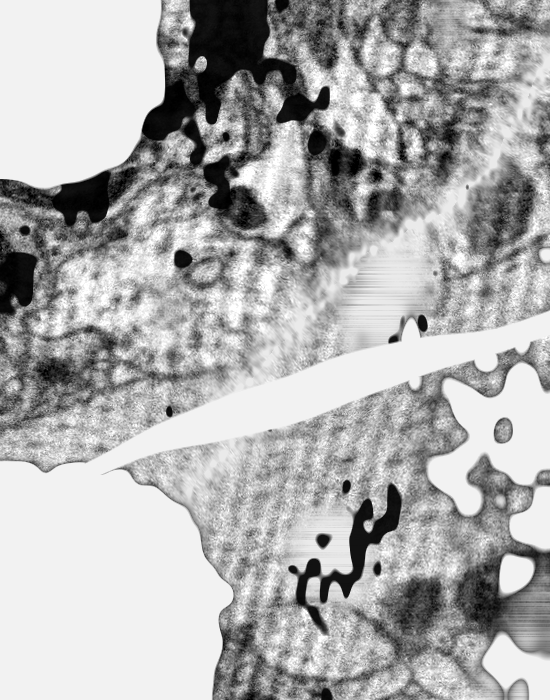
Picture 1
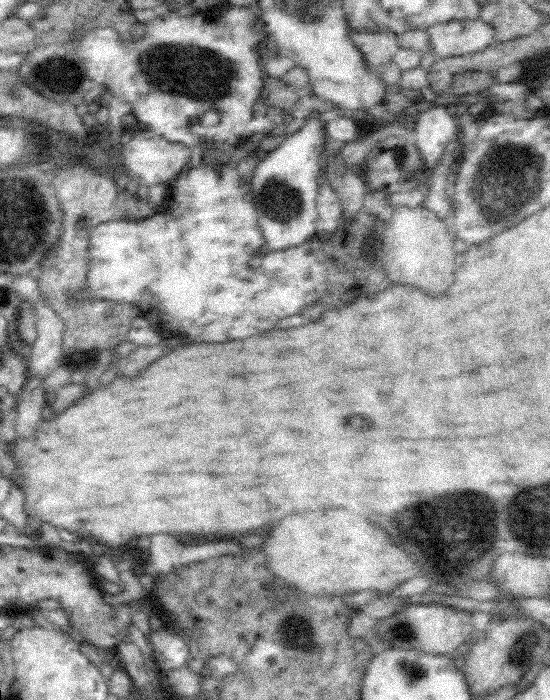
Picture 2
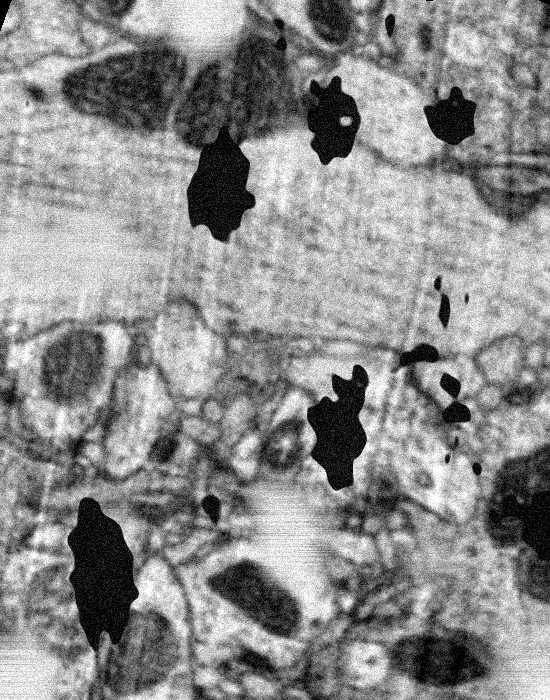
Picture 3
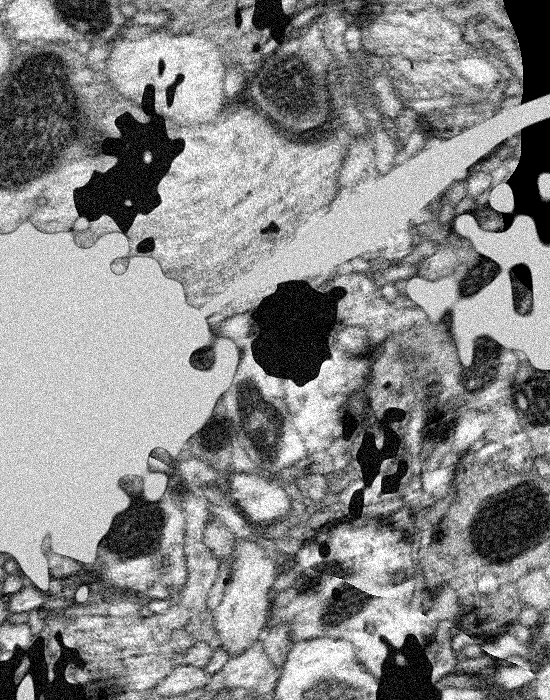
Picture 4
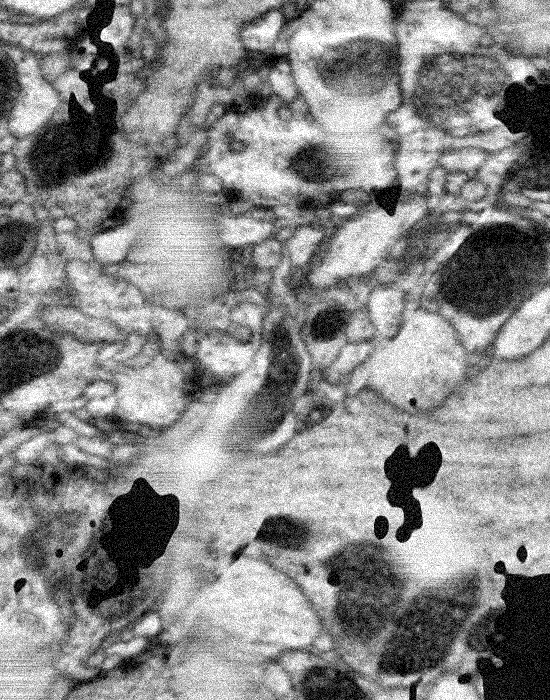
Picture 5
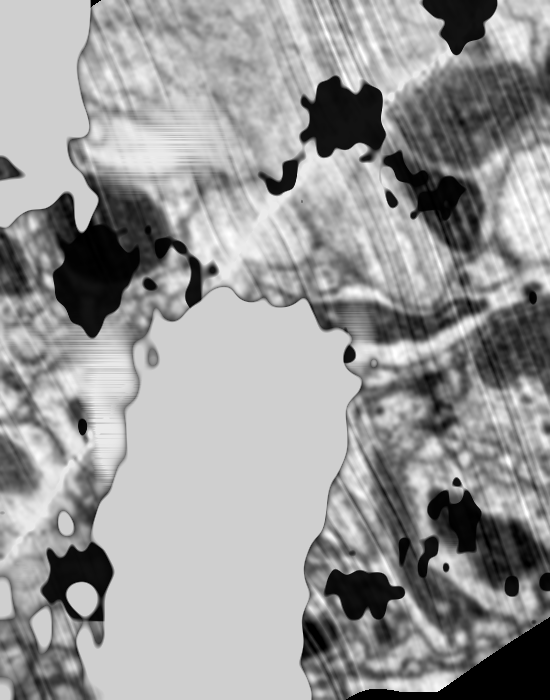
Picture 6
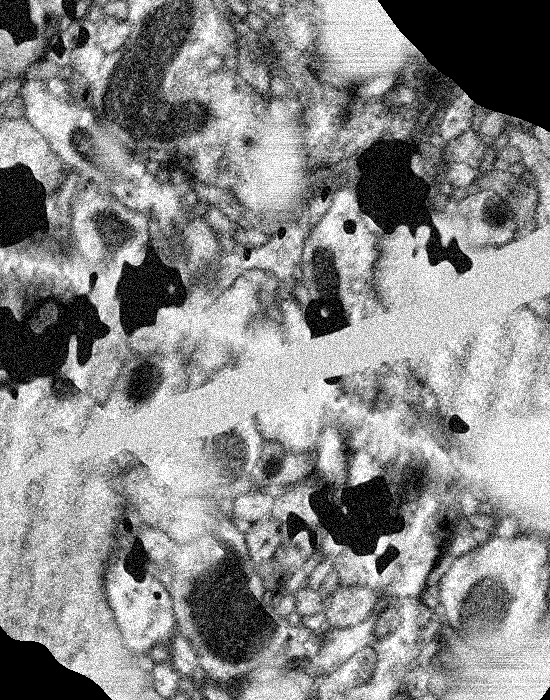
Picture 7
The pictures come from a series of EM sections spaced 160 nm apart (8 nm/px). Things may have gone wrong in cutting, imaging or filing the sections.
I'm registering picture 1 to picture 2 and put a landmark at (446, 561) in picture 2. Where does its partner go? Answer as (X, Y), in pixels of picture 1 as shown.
(406, 654)

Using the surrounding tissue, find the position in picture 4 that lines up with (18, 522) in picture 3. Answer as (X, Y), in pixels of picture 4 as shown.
(113, 693)

